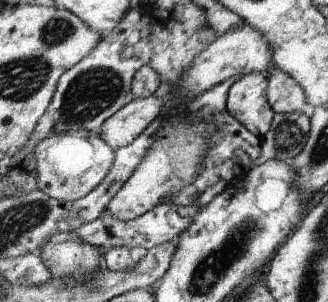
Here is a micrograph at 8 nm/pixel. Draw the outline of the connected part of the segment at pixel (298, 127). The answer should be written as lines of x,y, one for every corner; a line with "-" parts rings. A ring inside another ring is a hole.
276,113
271,129
262,138
260,156
244,163
252,168
266,161
283,160
288,164
303,153
303,145
310,135
310,117
303,113

